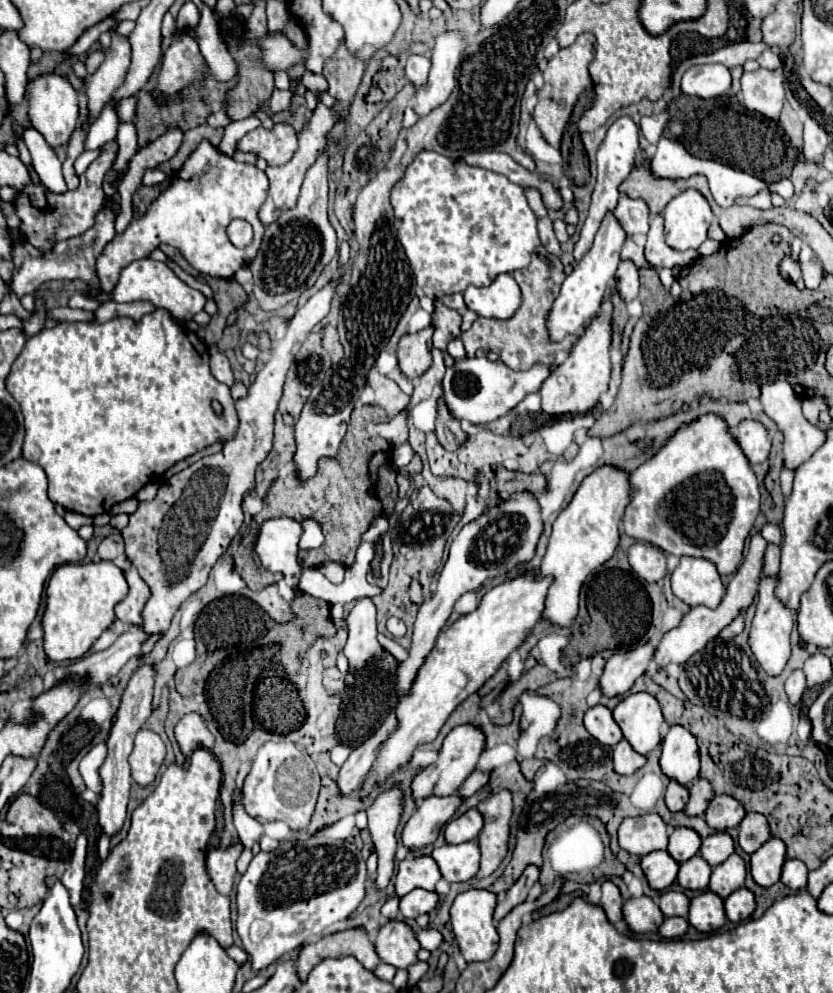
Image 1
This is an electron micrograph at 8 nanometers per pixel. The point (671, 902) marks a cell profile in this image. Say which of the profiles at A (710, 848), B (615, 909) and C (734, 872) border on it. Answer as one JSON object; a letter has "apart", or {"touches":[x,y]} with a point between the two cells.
{"A":"apart","B":"apart","C":"apart"}

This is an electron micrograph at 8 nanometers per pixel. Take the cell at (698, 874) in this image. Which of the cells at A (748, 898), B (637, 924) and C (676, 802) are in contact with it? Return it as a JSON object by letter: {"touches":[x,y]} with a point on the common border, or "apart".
{"A":"apart","B":"apart","C":"apart"}

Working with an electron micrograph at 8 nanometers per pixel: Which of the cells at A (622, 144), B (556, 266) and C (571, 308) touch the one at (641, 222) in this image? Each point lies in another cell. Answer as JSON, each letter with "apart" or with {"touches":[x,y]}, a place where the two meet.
{"A":{"touches":[616,203]},"B":"apart","C":{"touches":[618,222]}}

